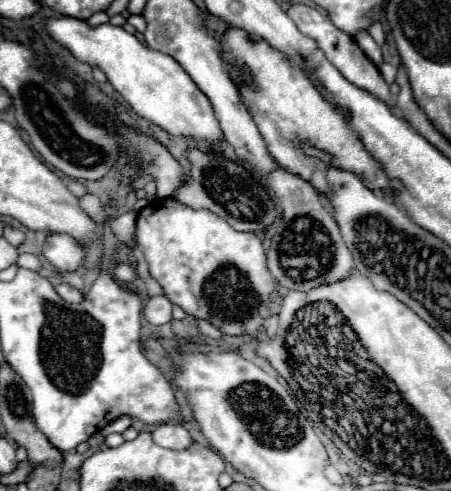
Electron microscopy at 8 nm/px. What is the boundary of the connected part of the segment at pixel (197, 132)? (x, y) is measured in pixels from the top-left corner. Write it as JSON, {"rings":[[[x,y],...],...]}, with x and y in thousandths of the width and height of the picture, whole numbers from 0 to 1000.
{"rings":[[[113,37],[100,45],[100,53],[104,65],[144,98],[153,98],[166,118],[202,134],[220,134],[237,151],[237,163],[251,171],[251,179],[322,244],[348,253],[379,277],[432,281],[437,289],[463,289],[472,297],[499,281],[490,273],[481,236],[472,232],[472,216],[463,216],[463,200],[437,183],[437,171],[419,159],[419,151],[410,151],[397,126],[370,110],[330,102],[295,69],[242,45],[197,57],[188,41]]]}

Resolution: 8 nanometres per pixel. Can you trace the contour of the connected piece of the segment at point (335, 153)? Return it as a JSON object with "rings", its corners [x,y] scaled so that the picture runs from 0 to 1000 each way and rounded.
{"rings":[[[508,57],[490,81],[494,98],[494,122],[508,122],[517,130],[548,130],[565,155],[565,171],[574,183],[557,183],[548,175],[534,175],[534,163],[517,143],[508,143],[512,159],[530,171],[534,200],[543,216],[552,220],[565,253],[574,257],[596,314],[641,350],[663,354],[681,371],[690,371],[707,391],[725,391],[729,375],[721,363],[721,334],[707,322],[681,318],[663,289],[685,285],[694,297],[729,310],[738,318],[738,334],[778,346],[787,354],[805,354],[818,383],[885,383],[885,371],[863,367],[840,334],[823,322],[823,314],[805,301],[792,273],[769,257],[756,228],[747,228],[716,196],[703,187],[703,179],[690,171],[690,163],[614,102],[605,102],[592,86],[561,86],[539,61]]]}

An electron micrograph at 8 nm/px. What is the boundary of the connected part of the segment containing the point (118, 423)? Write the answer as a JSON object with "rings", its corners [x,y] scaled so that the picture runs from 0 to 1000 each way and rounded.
{"rings":[[[268,847],[268,851],[251,855],[246,864],[237,864],[237,868],[224,876],[224,884],[228,884],[228,888],[242,888],[242,884],[251,884],[251,880],[277,880],[286,868],[290,868],[290,851],[286,851],[286,847]]]}

